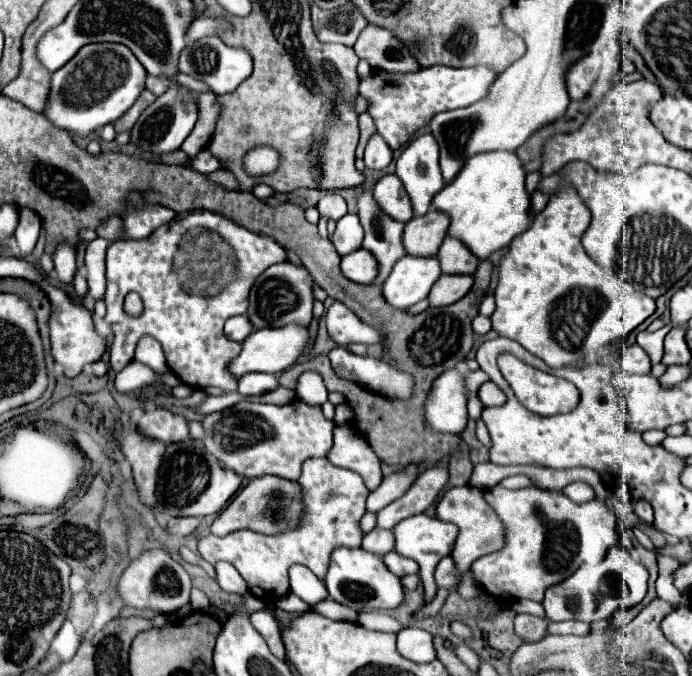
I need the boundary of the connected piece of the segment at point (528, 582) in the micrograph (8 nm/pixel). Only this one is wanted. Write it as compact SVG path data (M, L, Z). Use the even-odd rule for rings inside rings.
M495 486L485 492L487 502L495 508L505 524L505 546L493 554L481 556L473 562L473 572L485 592L503 598L543 600L543 592L569 578L581 564L581 540L597 540L597 560L603 560L613 544L619 544L617 516L601 500L577 504L565 494L555 494L535 486L521 490L507 490Z

